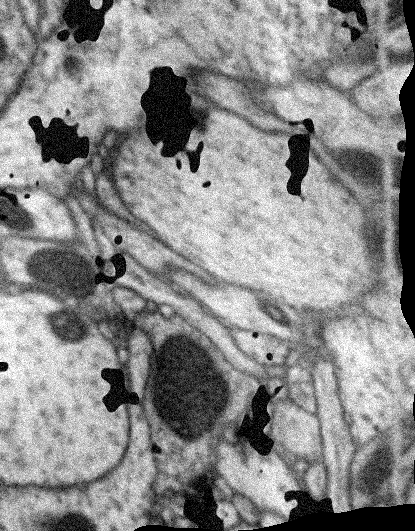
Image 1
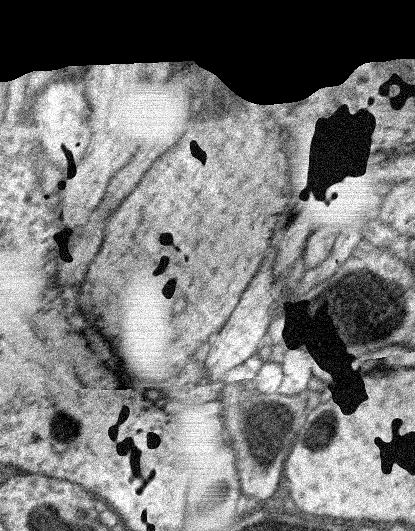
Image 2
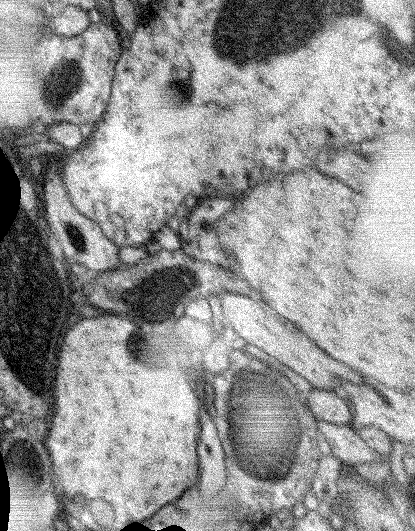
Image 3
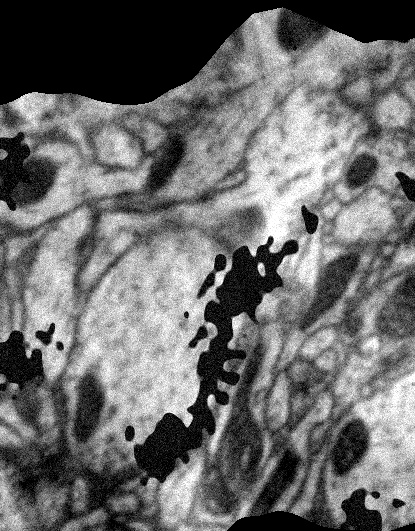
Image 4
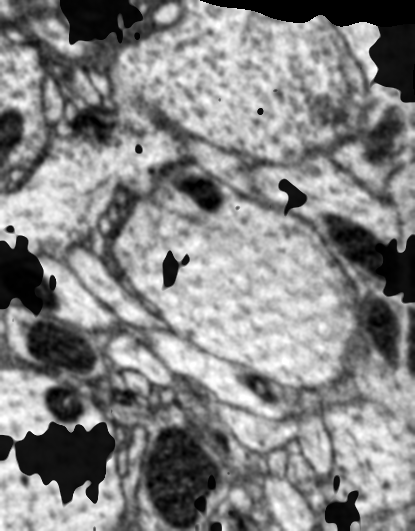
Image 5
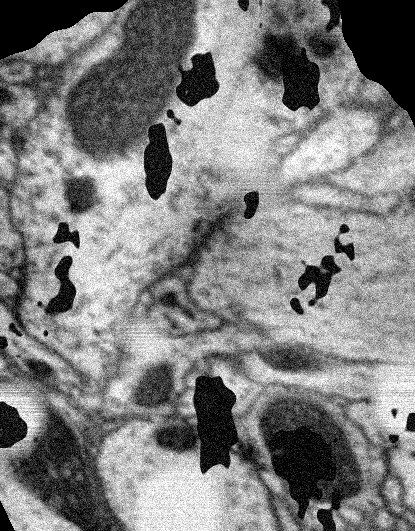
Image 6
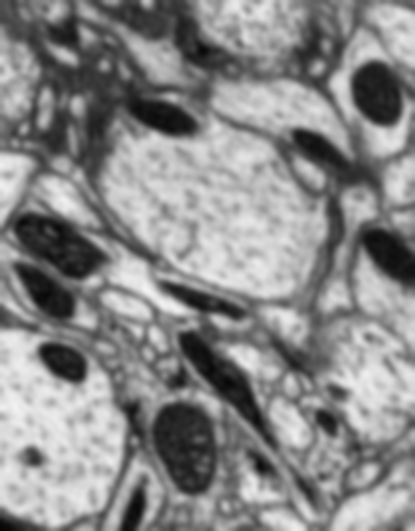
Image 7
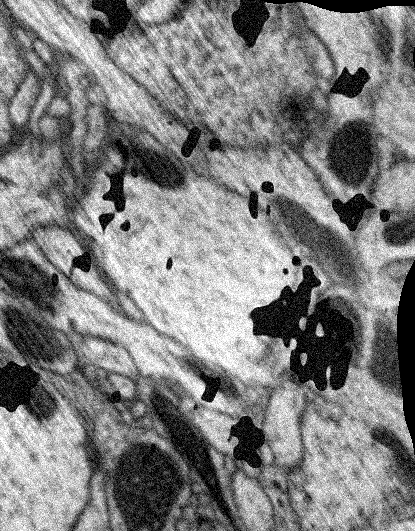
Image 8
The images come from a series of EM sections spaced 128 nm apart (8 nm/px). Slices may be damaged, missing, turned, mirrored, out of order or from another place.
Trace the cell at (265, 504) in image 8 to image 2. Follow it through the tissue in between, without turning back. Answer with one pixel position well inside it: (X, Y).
(405, 208)

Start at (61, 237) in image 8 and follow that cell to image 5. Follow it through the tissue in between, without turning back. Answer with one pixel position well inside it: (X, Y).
(92, 271)

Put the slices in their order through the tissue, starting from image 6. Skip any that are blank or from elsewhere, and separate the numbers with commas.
6, 3, 2, 1, 5, 8, 7, 4

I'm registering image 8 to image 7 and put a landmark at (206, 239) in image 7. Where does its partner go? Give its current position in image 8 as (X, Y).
(153, 277)

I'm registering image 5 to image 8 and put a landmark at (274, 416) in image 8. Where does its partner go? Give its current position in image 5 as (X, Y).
(289, 399)

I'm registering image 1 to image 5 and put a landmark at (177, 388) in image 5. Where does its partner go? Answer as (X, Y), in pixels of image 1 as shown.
(166, 302)

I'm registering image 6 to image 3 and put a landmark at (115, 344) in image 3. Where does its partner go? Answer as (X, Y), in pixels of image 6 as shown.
(132, 451)

